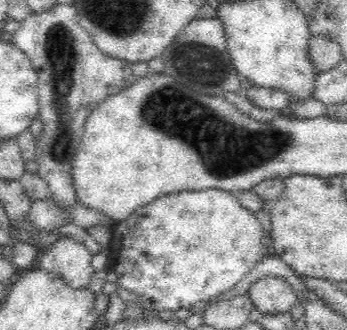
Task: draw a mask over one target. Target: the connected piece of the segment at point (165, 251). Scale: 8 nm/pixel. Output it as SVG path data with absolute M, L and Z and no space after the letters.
M215 188L180 191L154 199L125 221L114 223L108 253L110 269L118 276L116 285L133 294L139 306L155 314L191 310L196 304L235 289L255 269L263 251L263 230L258 217L235 196L236 193Z

